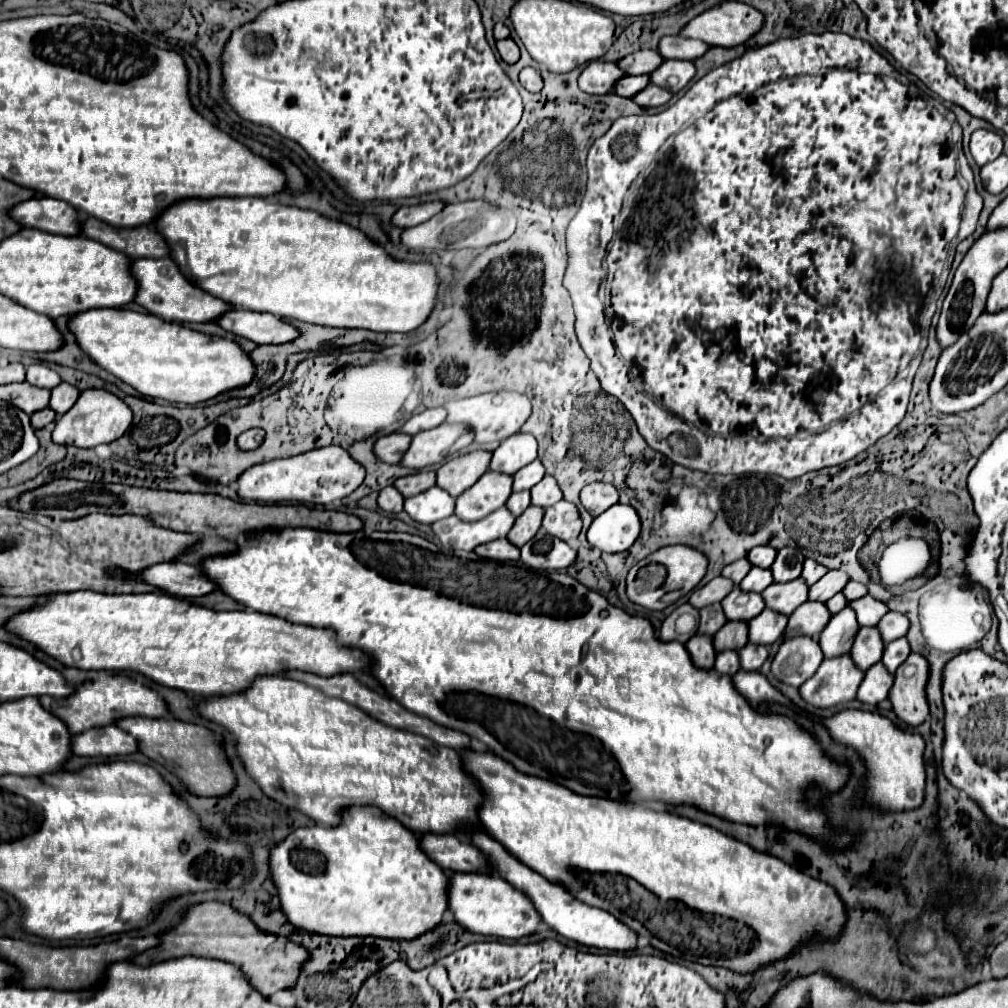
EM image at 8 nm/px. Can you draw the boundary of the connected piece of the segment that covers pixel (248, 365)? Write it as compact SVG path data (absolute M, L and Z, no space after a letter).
M103 308L81 312L71 318L69 326L79 346L101 368L133 386L143 396L193 406L223 392L243 388L255 378L255 364L235 340L201 334L153 314Z

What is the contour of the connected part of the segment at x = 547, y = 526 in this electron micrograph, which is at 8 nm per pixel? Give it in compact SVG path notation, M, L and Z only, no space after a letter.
M561 500L545 510L543 530L561 540L575 540L581 532L581 516L575 504Z

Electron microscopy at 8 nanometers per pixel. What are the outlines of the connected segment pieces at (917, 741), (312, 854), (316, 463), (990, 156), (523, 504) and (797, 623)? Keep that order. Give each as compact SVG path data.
M841 710L835 716L825 718L825 726L829 728L831 736L837 742L853 746L867 760L869 772L865 776L865 792L871 804L883 810L911 810L923 804L923 798L925 798L925 762L923 762L925 740L921 734L901 730L889 718L875 714L875 712L867 712L867 710Z
M375 806L349 808L347 812L343 812L343 824L337 826L337 828L305 826L305 828L295 830L293 834L287 836L287 840L283 840L283 844L277 844L271 850L271 874L273 874L273 882L275 882L277 890L279 890L279 900L281 900L281 908L285 912L285 916L297 928L303 928L307 932L315 932L315 934L325 934L325 936L375 936L375 938L389 938L389 940L415 940L417 936L421 936L421 934L433 930L435 926L439 926L443 922L445 912L449 910L449 902L447 902L449 876L433 860L429 860L429 856L421 850L419 838L417 838L415 832L411 832L409 828L403 828L403 824L399 824L399 820L391 818L389 814L383 814L381 808L375 808Z
M341 446L315 448L293 458L271 460L249 468L239 476L239 496L243 500L263 500L263 502L307 502L307 504L331 504L349 496L361 486L365 478L365 468L355 462L349 452Z
M975 130L971 134L971 156L977 162L977 166L995 160L1001 152L1003 152L1003 140L997 132Z
M523 490L523 492L513 492L507 500L507 508L515 514L515 516L521 516L521 512L531 504L531 496L529 496L529 490Z
M805 602L789 616L785 638L795 638L795 636L819 638L829 620L831 612L823 602Z

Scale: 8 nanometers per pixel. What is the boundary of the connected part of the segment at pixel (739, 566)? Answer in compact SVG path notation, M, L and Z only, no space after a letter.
M741 558L741 560L735 560L735 562L727 564L727 566L723 568L723 576L725 576L725 578L731 578L735 584L739 584L739 582L747 576L749 570L751 570L749 560L747 560L747 558Z

